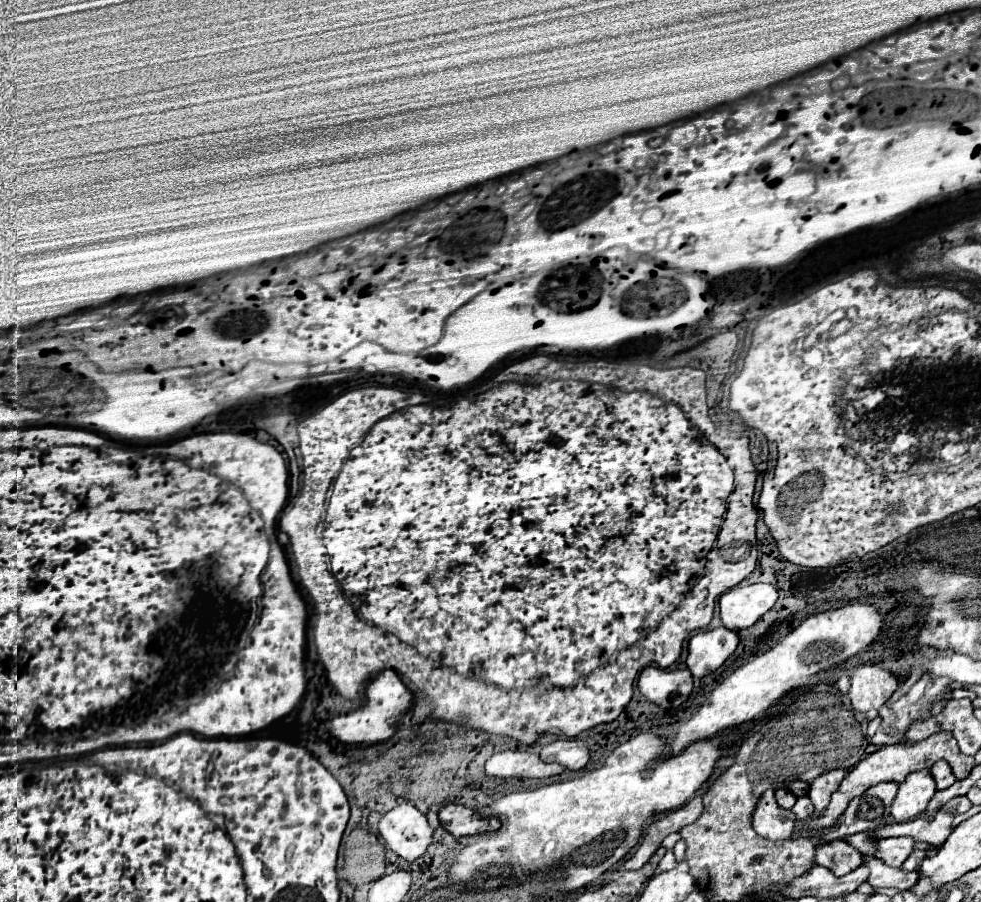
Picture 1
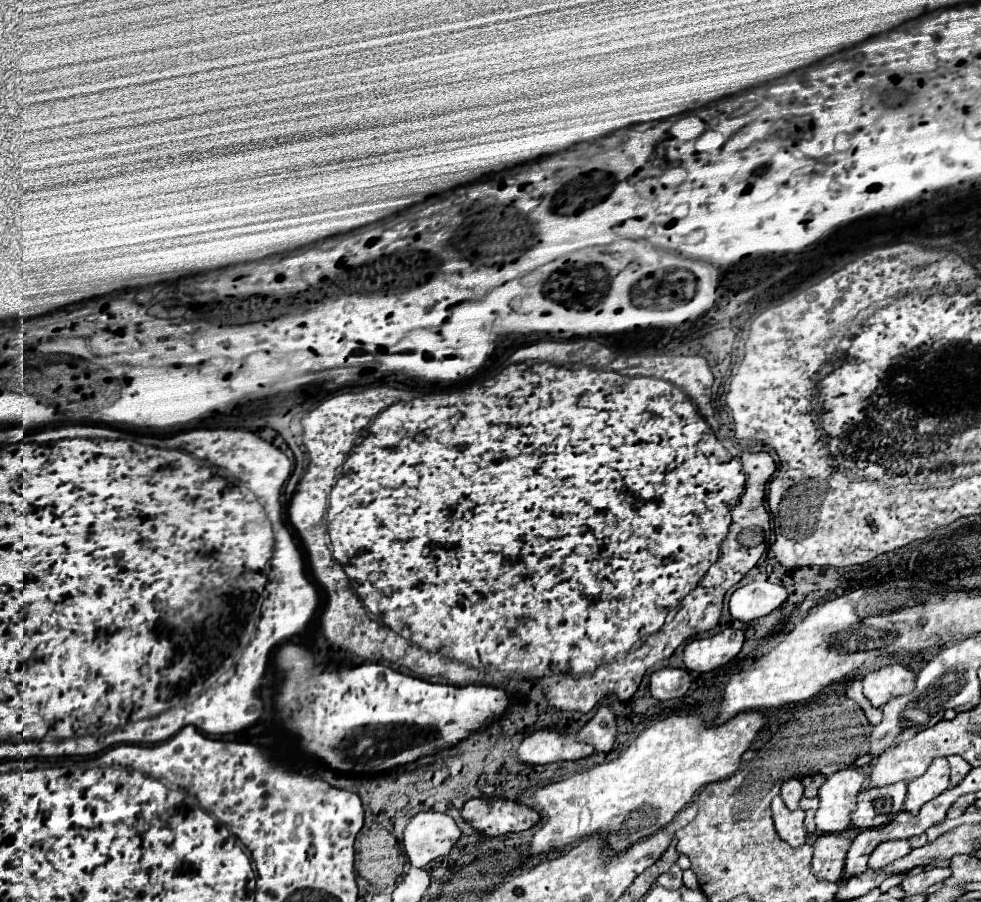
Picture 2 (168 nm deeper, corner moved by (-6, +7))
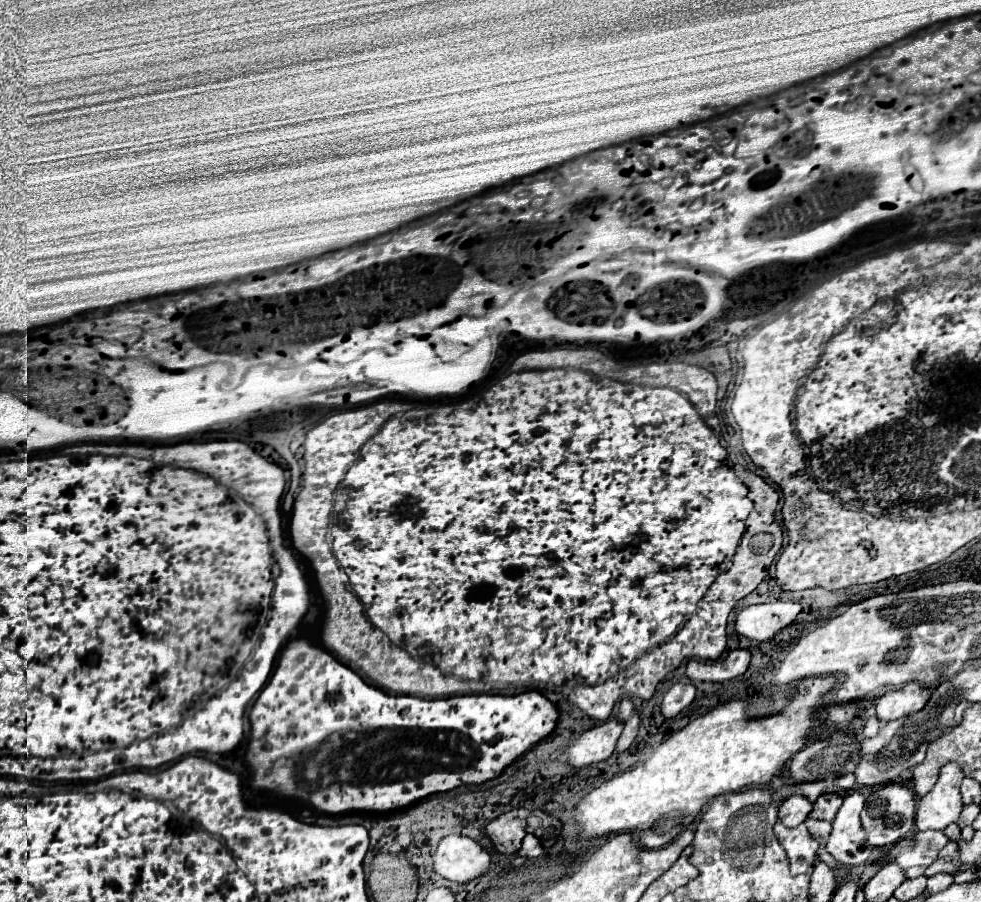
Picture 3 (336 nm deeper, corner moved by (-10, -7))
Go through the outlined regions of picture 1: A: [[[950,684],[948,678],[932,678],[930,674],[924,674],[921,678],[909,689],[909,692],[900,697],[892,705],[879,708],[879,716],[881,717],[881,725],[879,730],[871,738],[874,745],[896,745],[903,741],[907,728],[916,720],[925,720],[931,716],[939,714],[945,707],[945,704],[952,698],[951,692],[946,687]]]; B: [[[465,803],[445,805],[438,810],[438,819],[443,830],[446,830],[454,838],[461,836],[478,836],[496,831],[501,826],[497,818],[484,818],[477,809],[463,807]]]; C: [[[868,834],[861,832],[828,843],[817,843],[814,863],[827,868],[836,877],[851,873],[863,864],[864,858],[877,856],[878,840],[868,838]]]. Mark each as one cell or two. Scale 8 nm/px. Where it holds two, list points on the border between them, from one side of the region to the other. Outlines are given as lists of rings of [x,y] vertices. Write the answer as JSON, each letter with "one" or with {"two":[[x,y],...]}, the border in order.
{"A":"one","B":"one","C":{"two":[[842,840],[848,842],[864,857]]}}

